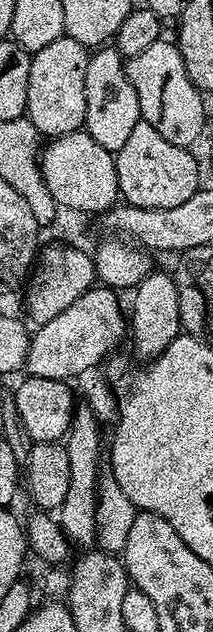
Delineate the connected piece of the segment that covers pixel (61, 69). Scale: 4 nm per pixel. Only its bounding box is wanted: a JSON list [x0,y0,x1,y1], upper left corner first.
[25,35,90,137]

